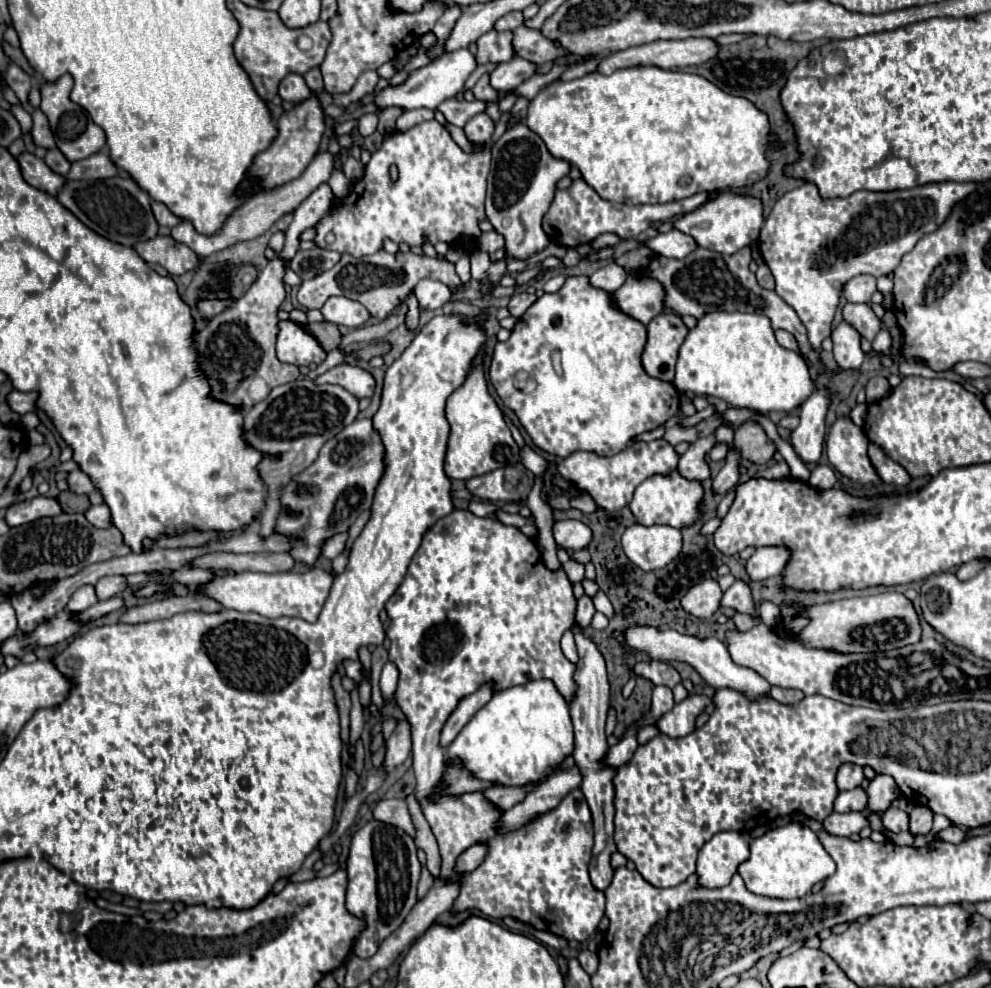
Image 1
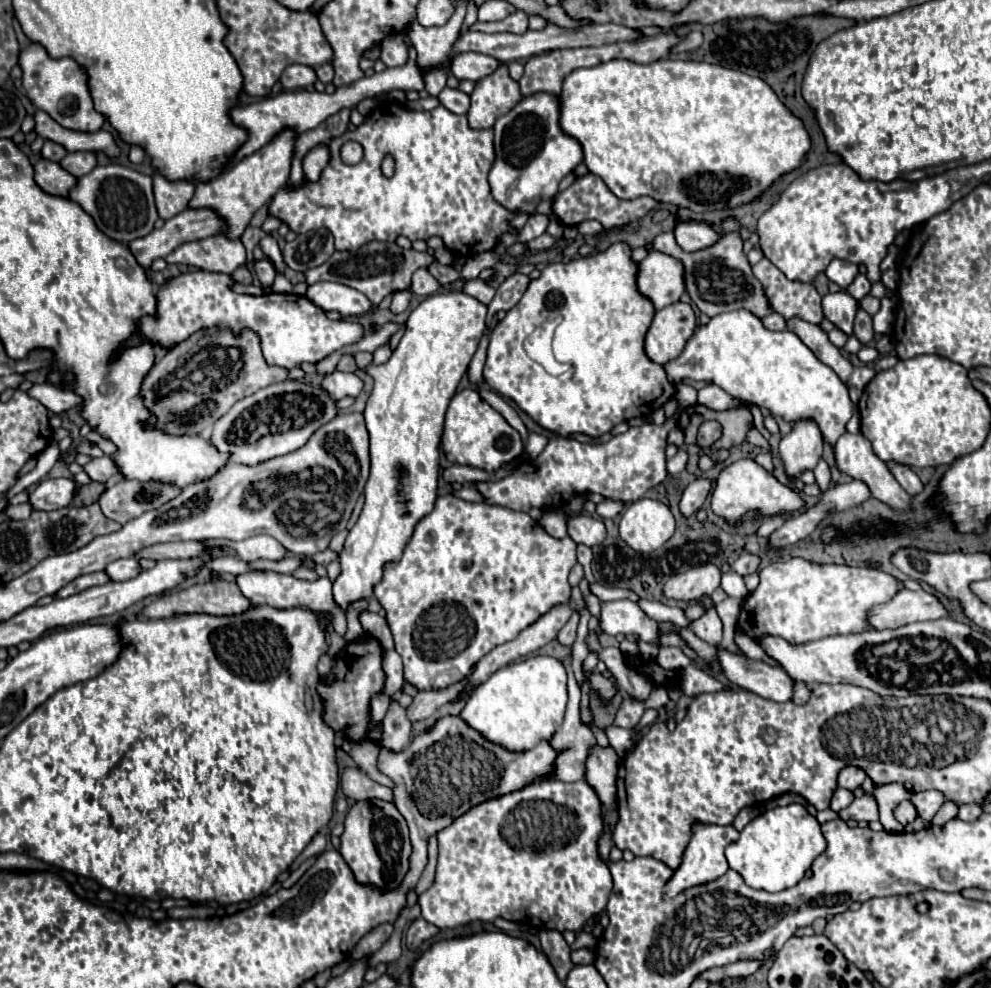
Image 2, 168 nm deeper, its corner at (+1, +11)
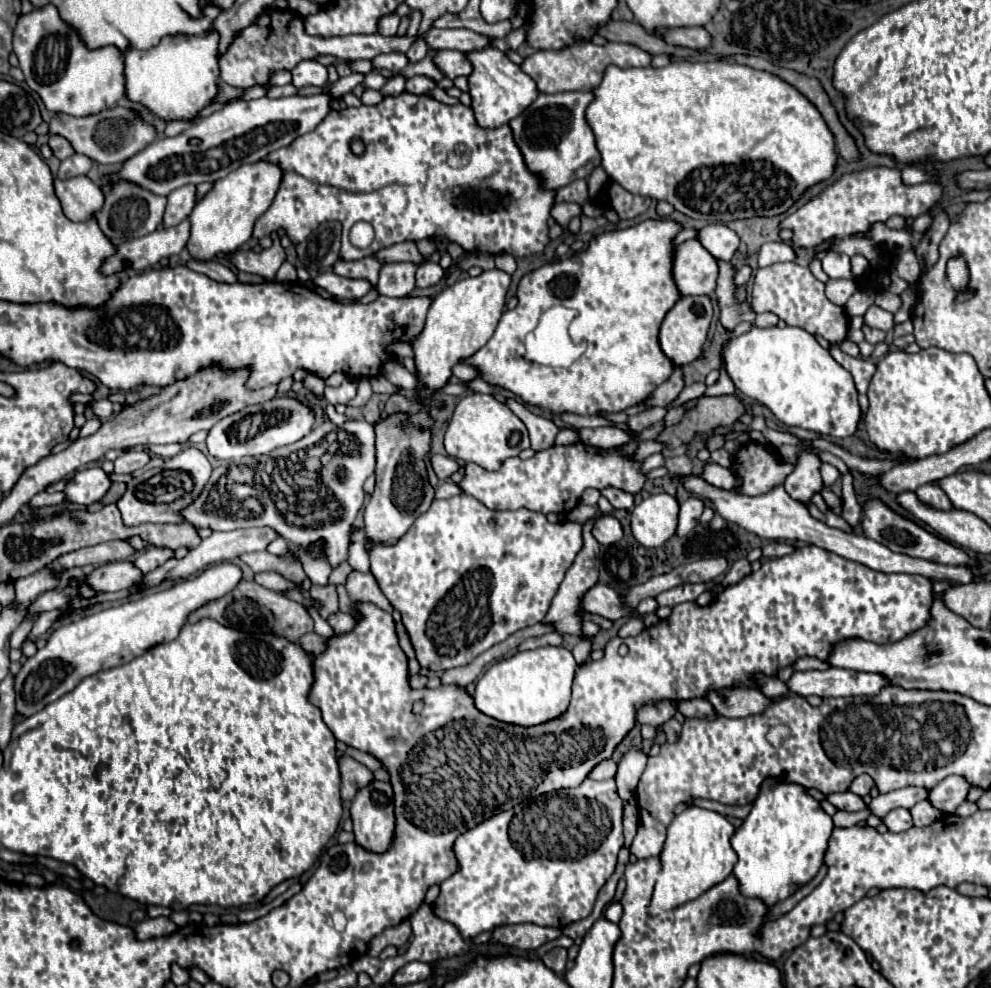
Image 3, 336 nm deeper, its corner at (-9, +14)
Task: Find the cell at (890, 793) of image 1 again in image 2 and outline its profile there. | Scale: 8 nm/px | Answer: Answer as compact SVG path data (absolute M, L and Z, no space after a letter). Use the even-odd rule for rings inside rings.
M883 783L883 785L877 785L871 791L871 795L875 797L875 801L879 805L879 821L883 823L885 831L889 831L889 833L901 833L903 825L899 821L895 821L893 809L903 799L911 799L911 793L903 787L903 783Z

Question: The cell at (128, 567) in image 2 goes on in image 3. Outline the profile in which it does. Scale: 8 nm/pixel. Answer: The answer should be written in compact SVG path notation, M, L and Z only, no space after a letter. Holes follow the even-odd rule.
M149 546L147 550L139 552L133 560L133 564L137 564L137 568L141 568L141 572L151 572L157 566L165 564L167 560L171 560L175 556L175 552L171 548L157 548L157 546Z

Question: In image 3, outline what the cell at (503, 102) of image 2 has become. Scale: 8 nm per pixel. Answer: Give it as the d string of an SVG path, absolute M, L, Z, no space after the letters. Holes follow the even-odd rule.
M483 48L483 50L467 52L467 58L473 64L473 72L467 76L467 82L469 82L471 108L475 112L479 126L499 128L503 124L509 124L537 98L539 94L537 84L525 72L521 72L521 68L513 64L505 56L505 52L495 48Z

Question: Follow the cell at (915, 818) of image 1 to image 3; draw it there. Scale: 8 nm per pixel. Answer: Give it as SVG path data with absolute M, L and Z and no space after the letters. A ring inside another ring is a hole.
M947 776L929 792L929 802L943 814L953 814L955 808L965 802L969 790L971 784L963 776Z

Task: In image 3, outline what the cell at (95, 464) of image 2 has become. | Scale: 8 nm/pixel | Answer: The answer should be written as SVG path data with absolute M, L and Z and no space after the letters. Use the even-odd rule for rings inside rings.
M131 450L131 452L127 452L115 460L115 472L117 474L131 474L131 472L143 468L149 460L151 458L145 450Z

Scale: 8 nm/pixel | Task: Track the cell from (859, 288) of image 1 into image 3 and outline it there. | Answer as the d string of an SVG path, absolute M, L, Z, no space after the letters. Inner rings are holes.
M829 252L821 258L821 266L829 278L849 278L849 256L839 252Z

